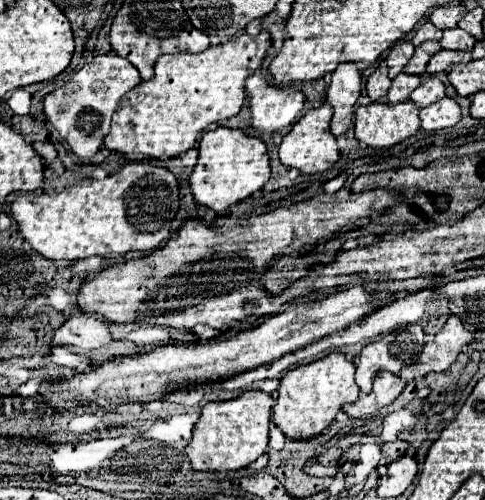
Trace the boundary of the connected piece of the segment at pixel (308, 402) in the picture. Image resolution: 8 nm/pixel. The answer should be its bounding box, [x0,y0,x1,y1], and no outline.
[272,352,360,440]

